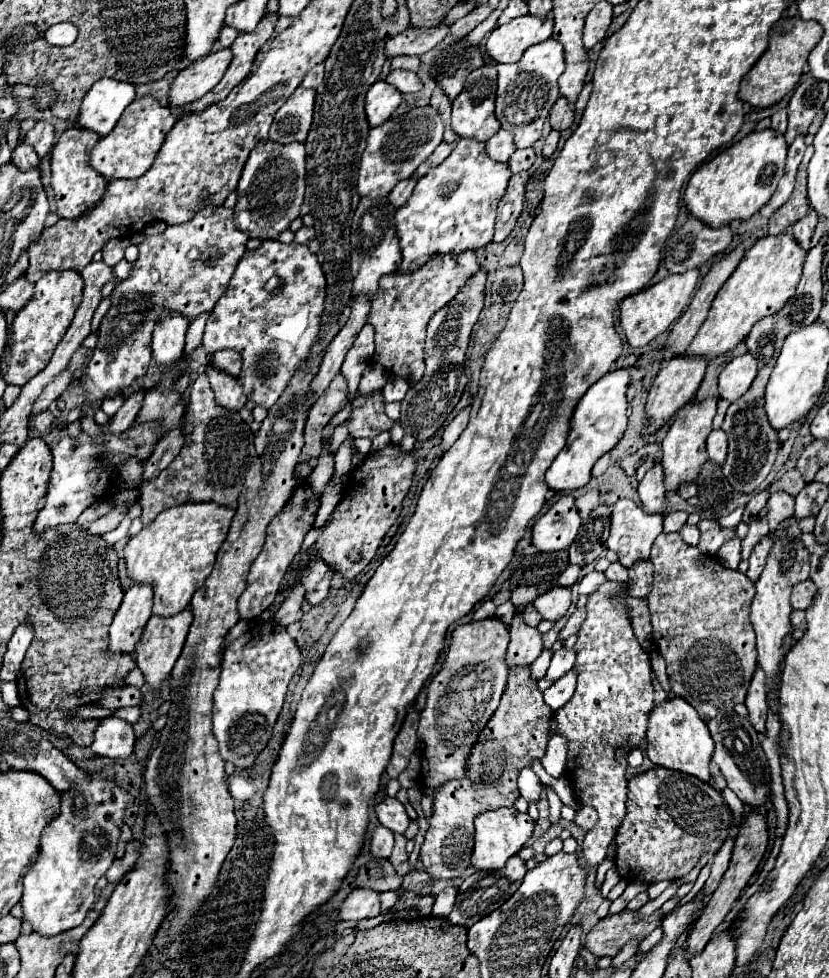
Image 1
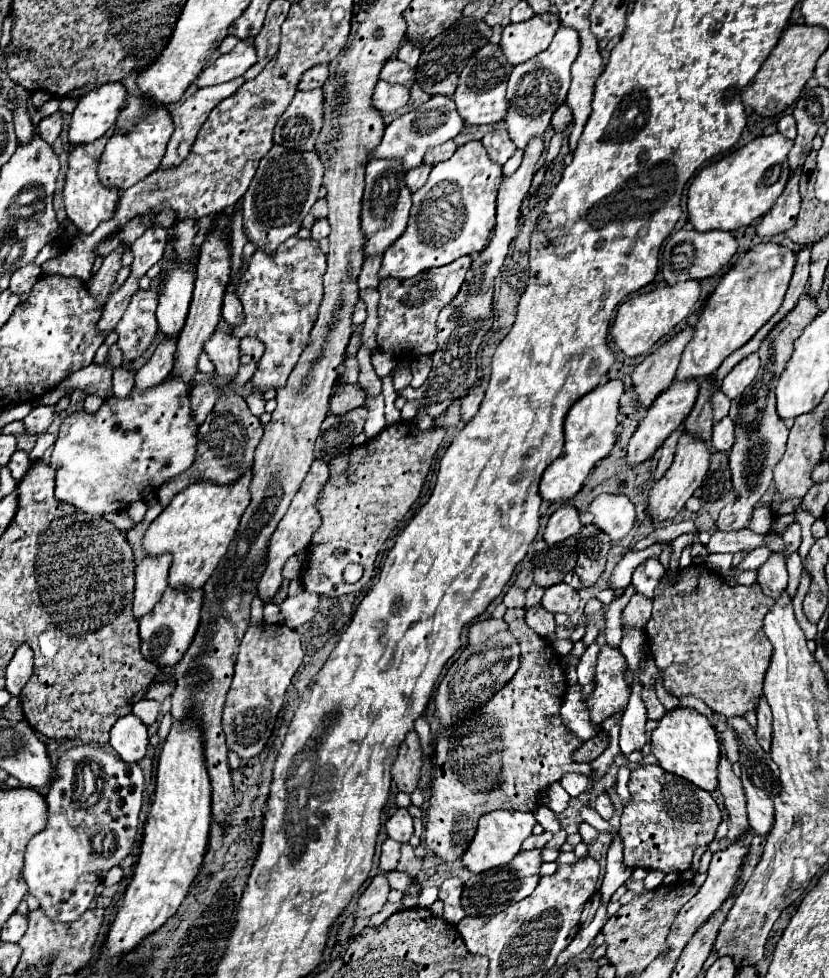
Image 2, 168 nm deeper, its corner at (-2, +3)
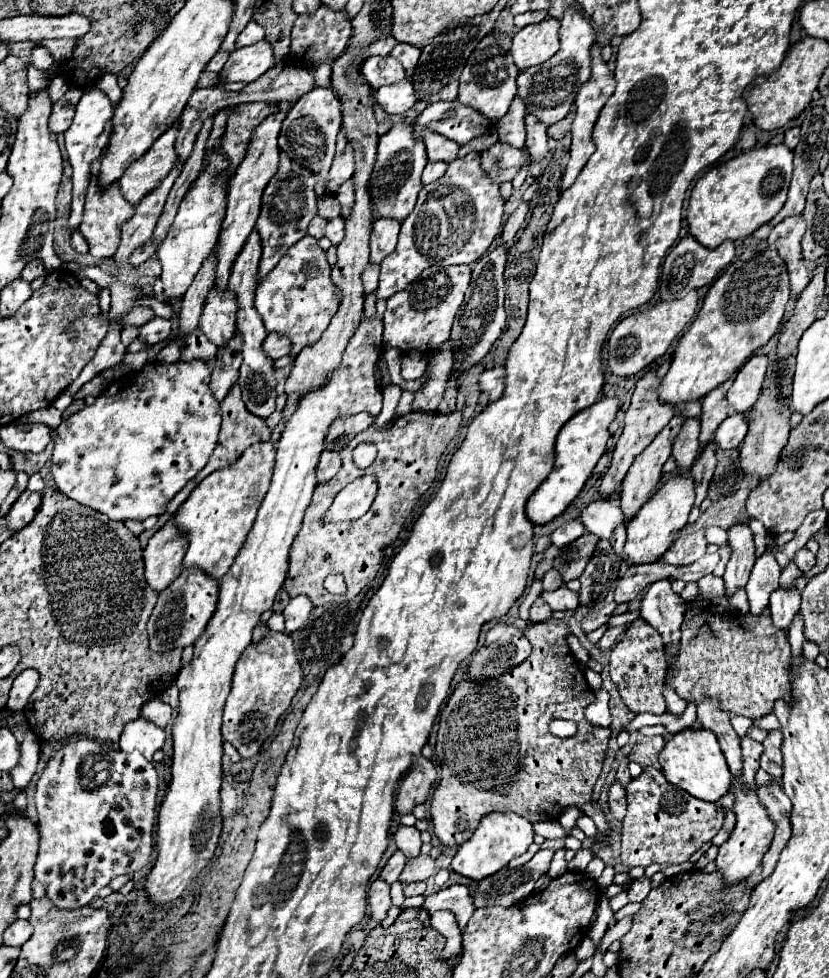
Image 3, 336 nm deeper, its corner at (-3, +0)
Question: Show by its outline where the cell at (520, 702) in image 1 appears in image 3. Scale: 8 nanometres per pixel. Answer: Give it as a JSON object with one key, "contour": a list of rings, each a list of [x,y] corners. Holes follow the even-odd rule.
{"contour":[[[537,623],[531,625],[525,635],[533,645],[529,659],[525,659],[505,675],[493,679],[461,681],[439,715],[435,753],[441,759],[441,781],[433,793],[431,819],[435,835],[447,847],[459,847],[461,843],[465,843],[477,829],[479,821],[487,813],[493,813],[497,809],[517,813],[529,823],[539,823],[559,819],[559,815],[567,807],[579,807],[595,821],[603,837],[611,833],[603,809],[593,803],[593,785],[601,775],[611,731],[591,725],[583,717],[585,707],[595,701],[595,691],[589,687],[585,673],[577,665],[567,645],[567,635],[571,635],[571,631],[561,623]],[[555,715],[567,715],[567,719],[577,721],[577,735],[569,739],[551,735],[549,723]]]}

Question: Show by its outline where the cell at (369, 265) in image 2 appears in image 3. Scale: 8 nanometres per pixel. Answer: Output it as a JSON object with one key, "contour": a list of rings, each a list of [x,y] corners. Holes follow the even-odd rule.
{"contour":[[[379,219],[373,225],[371,233],[371,263],[381,263],[397,245],[401,221],[397,219]]]}

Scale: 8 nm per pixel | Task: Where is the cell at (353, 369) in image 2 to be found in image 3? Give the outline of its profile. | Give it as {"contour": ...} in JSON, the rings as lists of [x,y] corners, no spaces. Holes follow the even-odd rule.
{"contour":[[[371,317],[371,319],[363,319],[355,331],[355,335],[351,337],[345,353],[343,353],[343,361],[341,365],[329,375],[329,379],[323,383],[323,387],[309,391],[307,395],[303,395],[297,403],[295,413],[291,415],[291,419],[287,421],[281,439],[279,439],[279,451],[277,451],[277,461],[275,461],[275,471],[273,471],[273,479],[269,485],[269,491],[259,507],[259,515],[257,521],[243,545],[243,549],[239,551],[235,563],[231,565],[231,569],[227,571],[227,575],[223,575],[219,579],[221,589],[219,589],[219,601],[217,601],[217,609],[211,617],[211,621],[207,623],[203,635],[195,641],[195,655],[191,659],[191,663],[187,667],[183,667],[177,675],[175,685],[179,687],[179,695],[181,695],[181,705],[179,705],[179,713],[173,721],[173,767],[171,767],[171,783],[167,789],[167,795],[159,807],[159,819],[157,819],[157,861],[147,877],[145,889],[149,893],[149,901],[161,905],[161,903],[169,903],[173,899],[177,899],[185,887],[199,875],[201,869],[205,869],[217,849],[217,841],[221,835],[221,779],[223,779],[223,771],[221,771],[221,757],[223,757],[223,737],[221,737],[221,715],[223,715],[223,707],[225,707],[225,699],[231,691],[231,679],[233,679],[233,671],[235,671],[235,663],[239,661],[241,653],[251,645],[251,637],[253,637],[253,627],[259,623],[261,615],[265,611],[271,609],[277,591],[281,589],[285,577],[287,577],[287,567],[289,567],[289,547],[293,543],[293,539],[297,537],[301,525],[303,525],[303,515],[305,509],[311,505],[311,497],[313,491],[317,487],[317,463],[319,457],[325,449],[325,437],[327,437],[327,429],[329,425],[339,419],[339,417],[349,417],[349,415],[357,415],[361,411],[367,411],[371,415],[379,415],[381,411],[381,389],[379,383],[375,379],[375,365],[381,359],[383,353],[383,317]]]}

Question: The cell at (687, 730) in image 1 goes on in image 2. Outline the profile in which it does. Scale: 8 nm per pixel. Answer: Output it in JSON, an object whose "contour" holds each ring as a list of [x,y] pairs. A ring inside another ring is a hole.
{"contour":[[[674,708],[668,710],[650,736],[652,754],[658,758],[658,764],[676,776],[690,780],[692,784],[712,792],[718,786],[718,762],[720,762],[720,742],[718,732],[708,722],[706,716],[694,708]]]}

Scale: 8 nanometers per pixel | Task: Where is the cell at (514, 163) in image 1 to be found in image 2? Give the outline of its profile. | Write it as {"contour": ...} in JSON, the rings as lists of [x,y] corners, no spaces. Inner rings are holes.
{"contour":[[[516,150],[516,154],[502,166],[502,172],[504,176],[510,176],[516,172],[516,168],[522,164],[522,158],[524,158],[524,150]]]}

